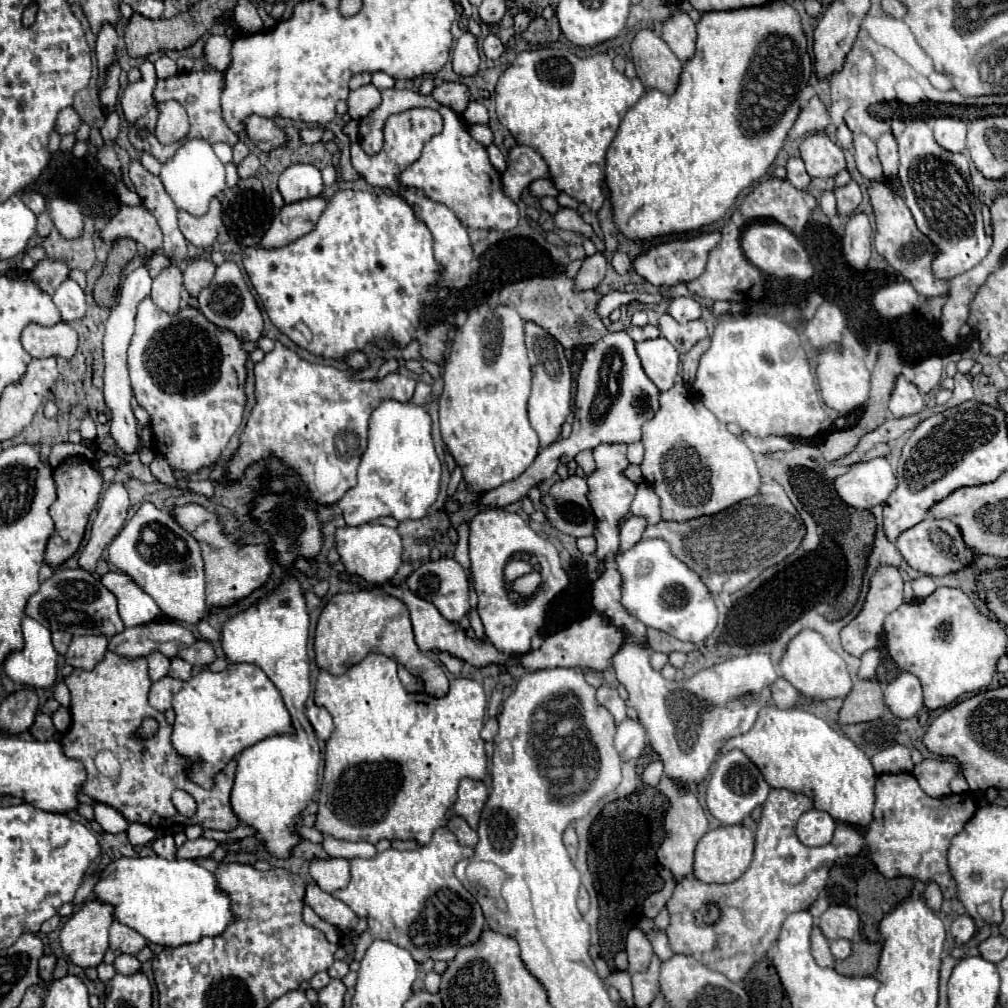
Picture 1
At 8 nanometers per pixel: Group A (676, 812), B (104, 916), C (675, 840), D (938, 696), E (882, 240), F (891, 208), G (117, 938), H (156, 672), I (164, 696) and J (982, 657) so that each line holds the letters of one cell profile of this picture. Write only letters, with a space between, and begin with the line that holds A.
A C
B
D J
E F
G
H
I

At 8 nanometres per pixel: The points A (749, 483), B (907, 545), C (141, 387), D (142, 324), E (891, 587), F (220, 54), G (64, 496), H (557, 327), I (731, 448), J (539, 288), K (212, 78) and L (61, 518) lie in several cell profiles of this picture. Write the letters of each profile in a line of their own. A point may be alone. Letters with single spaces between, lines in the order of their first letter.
A I
B
C D
E
F
G L
H J
K

